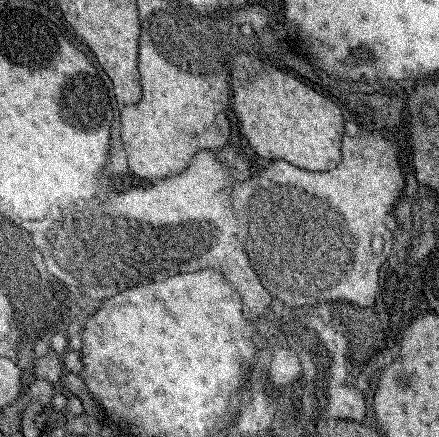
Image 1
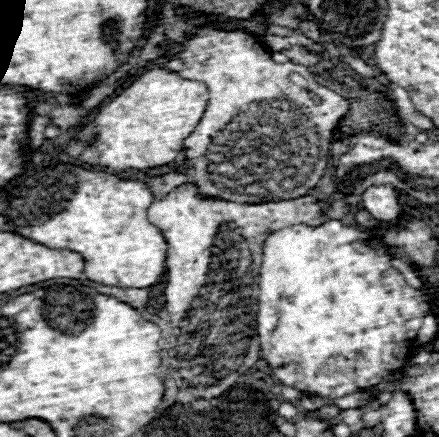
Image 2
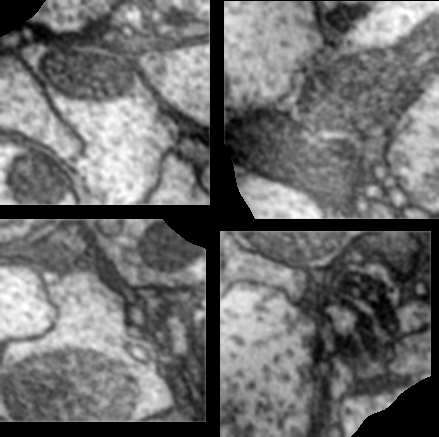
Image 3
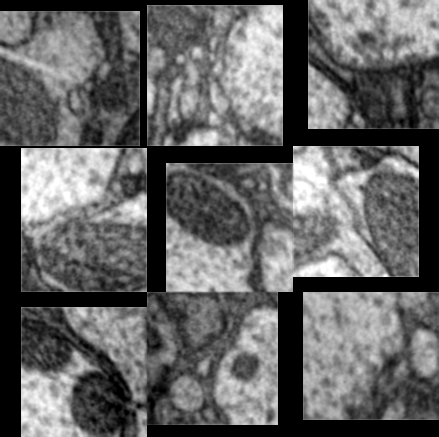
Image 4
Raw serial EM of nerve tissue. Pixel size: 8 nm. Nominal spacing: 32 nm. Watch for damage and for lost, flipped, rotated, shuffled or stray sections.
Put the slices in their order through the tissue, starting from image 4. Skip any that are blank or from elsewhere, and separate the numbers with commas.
4, 3, 1, 2

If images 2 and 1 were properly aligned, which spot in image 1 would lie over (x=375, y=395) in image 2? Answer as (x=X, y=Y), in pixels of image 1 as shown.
(x=101, y=422)

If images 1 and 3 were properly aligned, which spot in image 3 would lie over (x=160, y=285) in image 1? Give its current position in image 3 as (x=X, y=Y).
(x=429, y=90)

